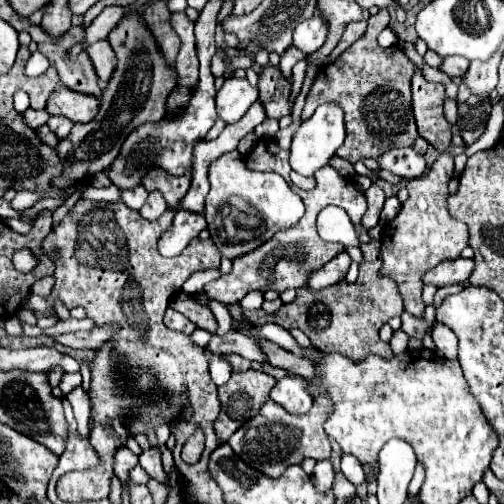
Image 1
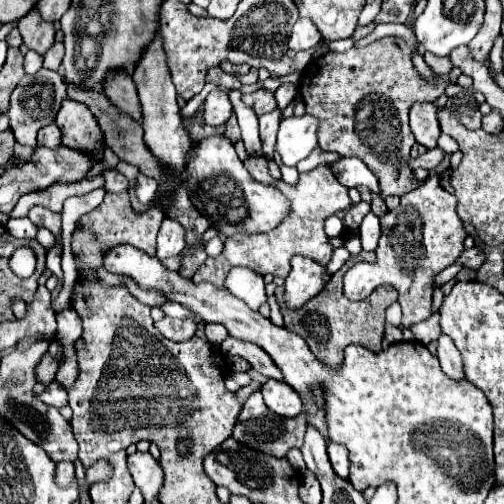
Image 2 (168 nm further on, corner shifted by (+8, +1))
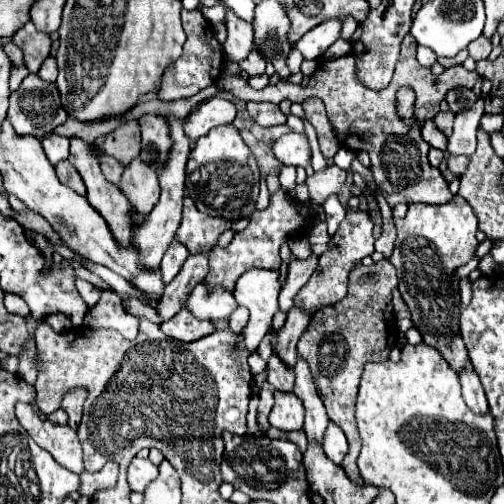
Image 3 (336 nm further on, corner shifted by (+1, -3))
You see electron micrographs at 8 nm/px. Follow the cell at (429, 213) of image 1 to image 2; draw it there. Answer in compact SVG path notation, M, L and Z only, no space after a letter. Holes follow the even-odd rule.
M430 175L418 189L402 195L400 205L394 211L388 211L380 219L380 223L382 223L382 237L376 249L376 257L378 257L376 263L370 265L360 261L352 265L344 275L344 295L348 299L366 299L379 284L381 285L381 282L388 282L400 295L398 303L402 305L402 311L404 311L402 325L410 327L412 323L420 323L432 315L434 279L442 269L450 267L460 257L460 253L464 251L464 239L468 233L464 229L464 223L456 215L456 197L438 185L438 175Z

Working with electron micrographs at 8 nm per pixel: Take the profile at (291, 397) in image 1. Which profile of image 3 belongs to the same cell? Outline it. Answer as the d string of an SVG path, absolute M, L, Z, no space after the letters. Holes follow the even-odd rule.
M275 391L275 405L269 413L269 423L281 431L303 429L303 401L293 393Z

